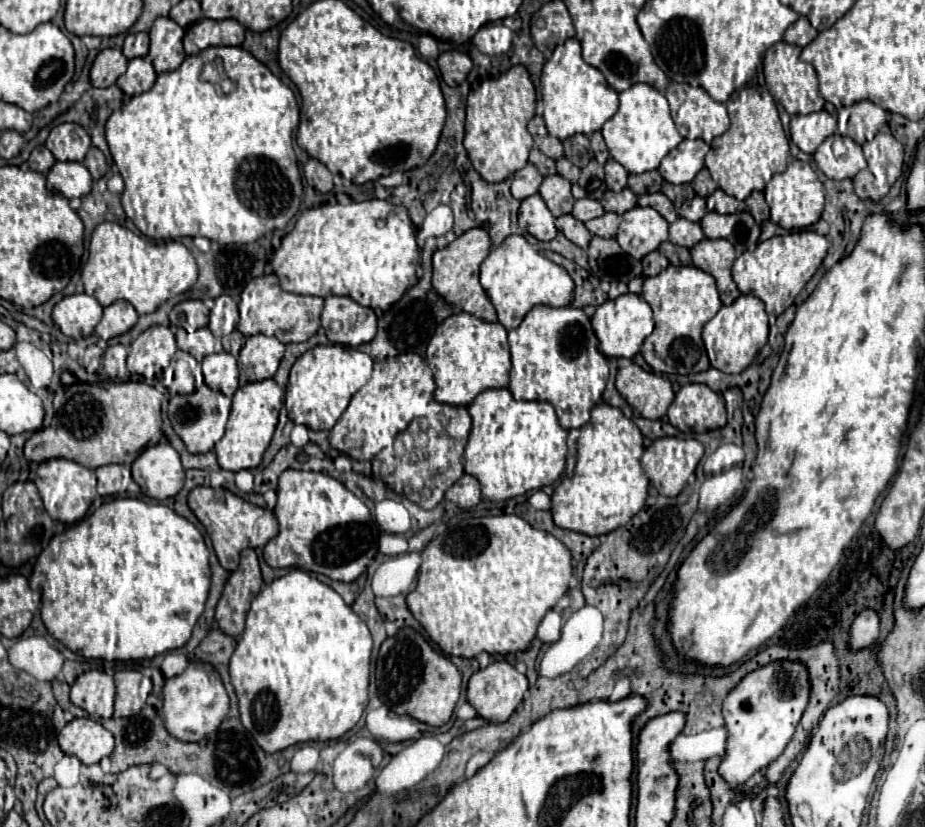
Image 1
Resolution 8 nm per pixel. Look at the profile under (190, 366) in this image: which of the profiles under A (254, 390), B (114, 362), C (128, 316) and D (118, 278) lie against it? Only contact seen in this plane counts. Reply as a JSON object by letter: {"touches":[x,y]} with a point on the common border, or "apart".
{"A":"apart","B":"apart","C":"apart","D":"apart"}

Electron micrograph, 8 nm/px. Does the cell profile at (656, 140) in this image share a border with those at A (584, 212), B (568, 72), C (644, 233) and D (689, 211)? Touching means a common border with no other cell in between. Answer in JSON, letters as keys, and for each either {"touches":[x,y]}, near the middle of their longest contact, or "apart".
{"A":"apart","B":{"touches":[614,113]},"C":"apart","D":"apart"}

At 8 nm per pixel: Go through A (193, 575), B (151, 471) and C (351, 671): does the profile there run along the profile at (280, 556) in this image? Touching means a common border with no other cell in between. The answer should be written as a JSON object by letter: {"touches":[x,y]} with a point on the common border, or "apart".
{"A":"apart","B":"apart","C":{"touches":[304,570]}}

